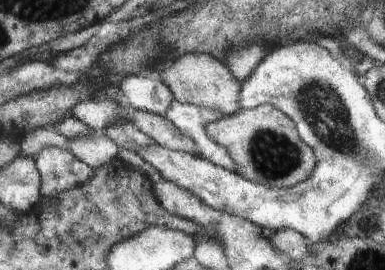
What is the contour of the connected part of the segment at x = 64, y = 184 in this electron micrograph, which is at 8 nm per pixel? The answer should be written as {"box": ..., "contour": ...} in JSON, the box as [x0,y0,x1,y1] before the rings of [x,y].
{"box":[38,148,95,206],"contour":[[[46,148],[39,153],[38,168],[41,175],[38,205],[48,206],[62,192],[86,185],[95,173],[84,161],[60,148]]]}

